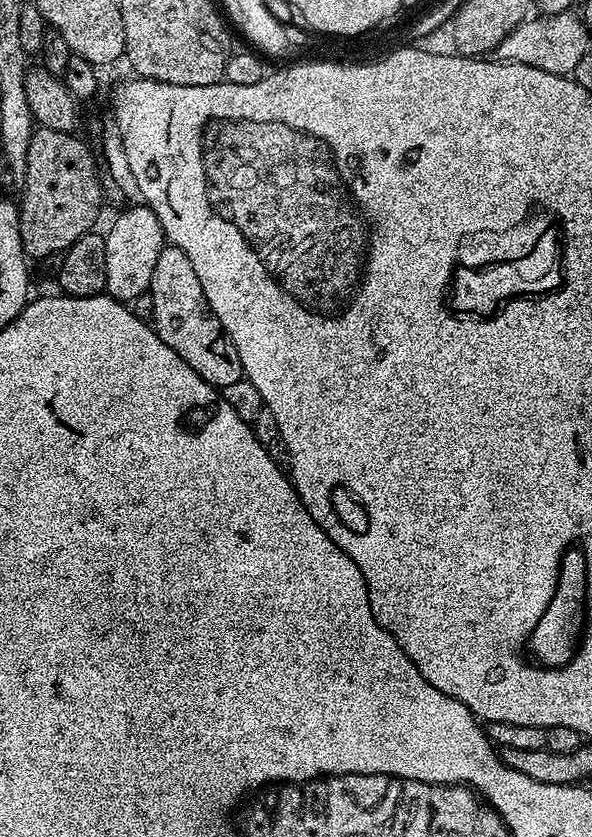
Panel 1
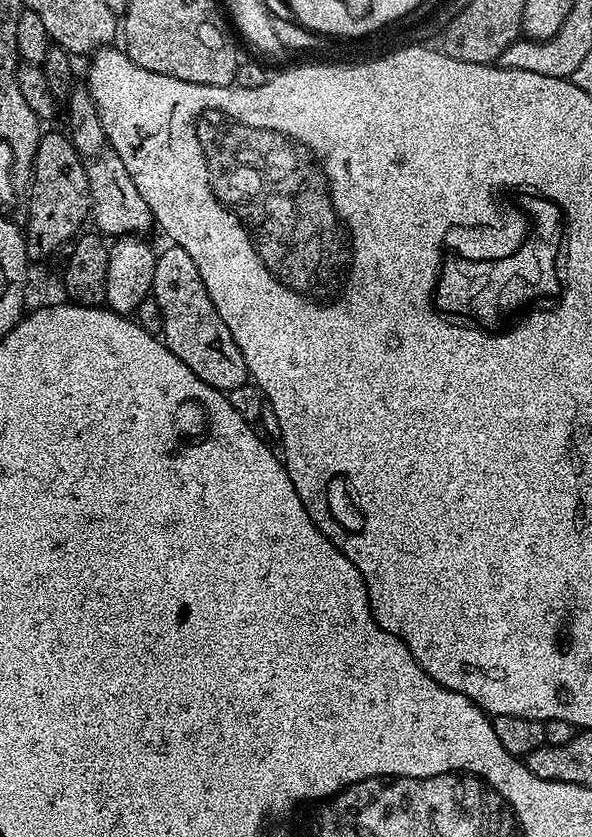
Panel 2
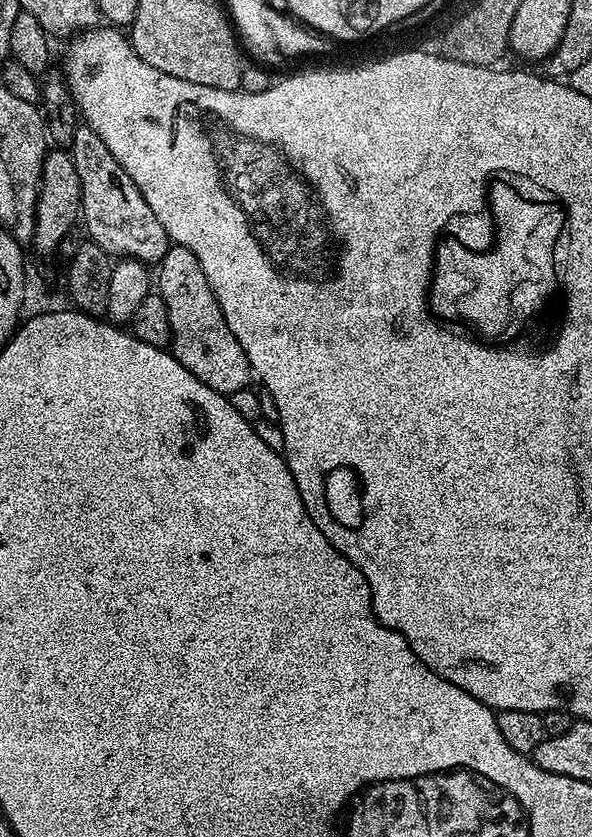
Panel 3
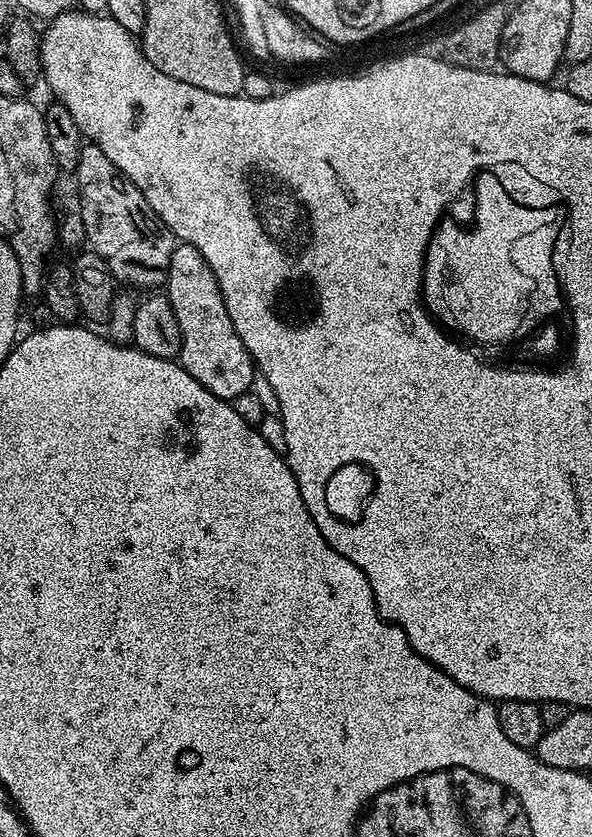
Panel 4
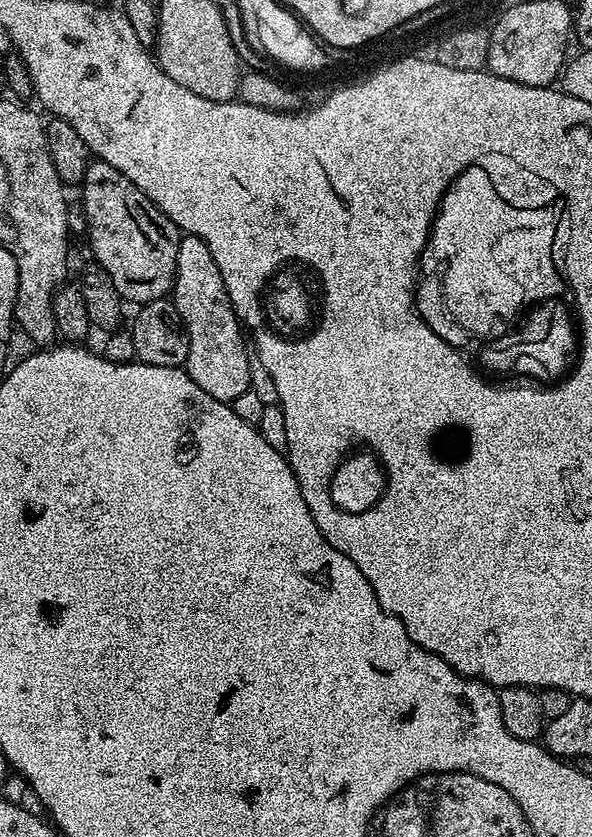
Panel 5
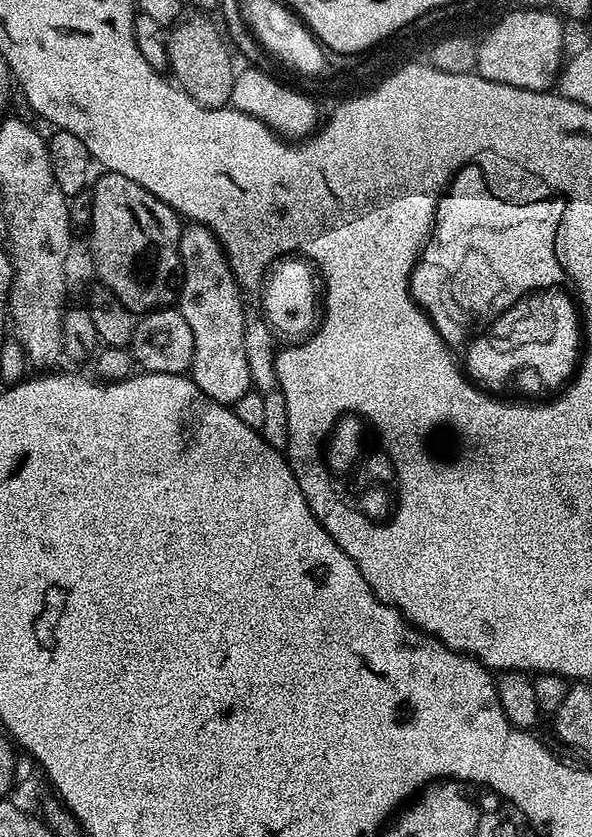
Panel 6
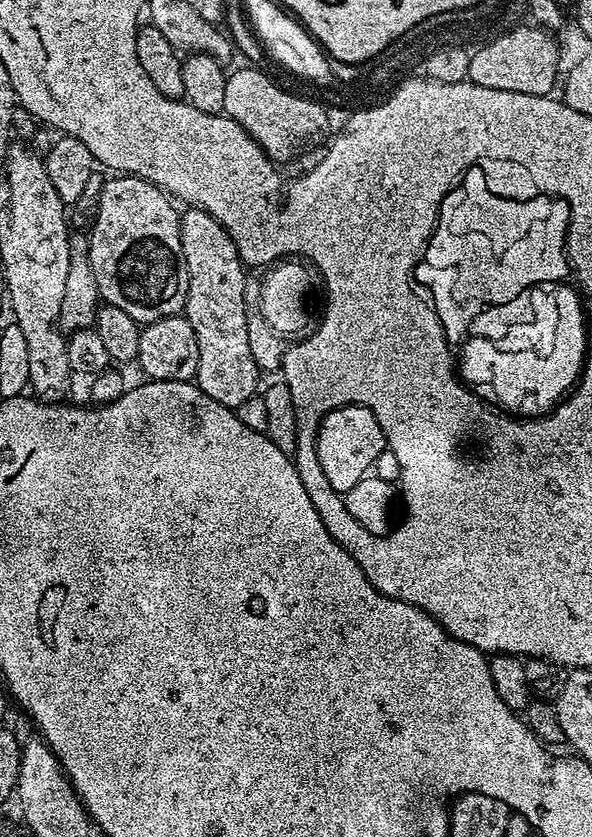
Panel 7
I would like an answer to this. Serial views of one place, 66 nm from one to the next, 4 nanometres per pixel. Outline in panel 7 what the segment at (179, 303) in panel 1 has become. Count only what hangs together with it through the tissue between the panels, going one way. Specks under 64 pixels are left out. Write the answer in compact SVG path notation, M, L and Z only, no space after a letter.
M189 207L180 218L180 241L188 271L188 293L182 315L194 326L198 338L195 383L214 402L235 410L246 398L257 395L262 371L255 364L247 333L243 302L246 265L240 261L230 234L203 208Z

